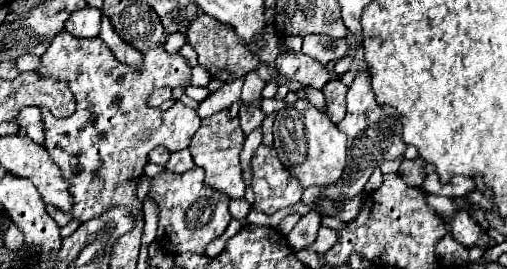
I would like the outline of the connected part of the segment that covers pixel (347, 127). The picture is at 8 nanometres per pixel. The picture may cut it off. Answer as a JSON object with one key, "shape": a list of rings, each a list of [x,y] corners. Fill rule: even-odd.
{"shape":[[[369,69],[357,71],[355,81],[353,81],[353,85],[349,87],[349,93],[347,93],[347,115],[337,127],[339,127],[339,131],[343,131],[347,135],[347,141],[349,141],[345,175],[341,177],[341,181],[337,181],[329,187],[309,187],[309,189],[305,189],[303,197],[301,197],[301,203],[305,203],[305,205],[311,205],[313,201],[317,201],[321,197],[327,197],[327,199],[333,199],[333,201],[343,201],[343,199],[355,197],[357,193],[363,191],[363,185],[371,177],[373,169],[377,169],[381,163],[385,163],[389,159],[397,159],[405,153],[407,145],[401,139],[399,113],[391,105],[379,105],[377,103],[377,99],[373,97],[373,89],[371,89]]]}

